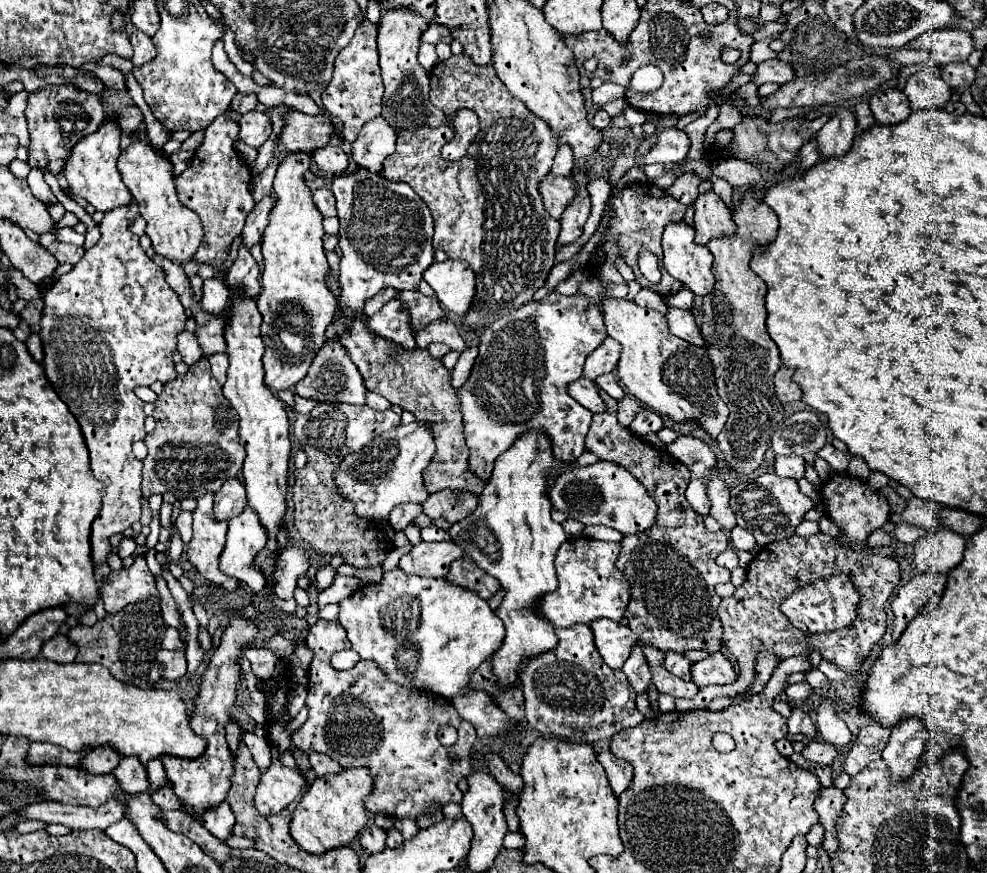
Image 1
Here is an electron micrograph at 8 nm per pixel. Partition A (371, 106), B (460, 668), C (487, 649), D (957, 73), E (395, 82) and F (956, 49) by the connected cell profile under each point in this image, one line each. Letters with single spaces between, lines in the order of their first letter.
A
B C
D
E
F

